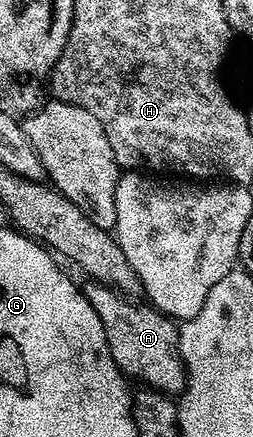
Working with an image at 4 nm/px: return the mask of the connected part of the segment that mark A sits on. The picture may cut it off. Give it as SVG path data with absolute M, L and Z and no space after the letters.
M89 282L88 285L84 285L83 291L85 297L91 302L91 306L95 306L95 314L99 314L99 318L103 322L103 334L107 334L107 346L111 350L111 358L115 358L115 366L119 366L121 371L125 373L126 377L130 381L141 380L140 382L144 387L154 388L157 392L163 392L166 394L180 394L185 391L185 364L181 360L181 354L177 351L177 334L179 331L178 325L174 321L170 320L169 317L164 316L162 312L158 312L156 308L150 306L148 303L137 304L141 302L134 302L130 297L121 295L116 288L109 288L106 284L98 282Z

